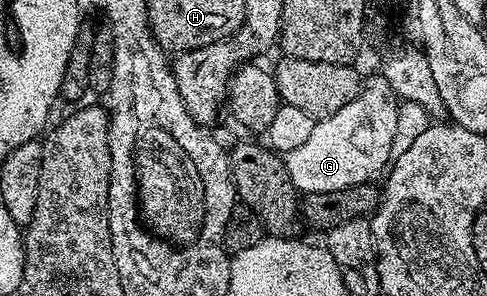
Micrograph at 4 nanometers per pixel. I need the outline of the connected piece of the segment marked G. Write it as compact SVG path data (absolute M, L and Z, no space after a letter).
M378 81L369 87L367 84L354 101L342 105L330 118L317 119L310 138L298 145L298 149L287 151L282 159L297 192L330 193L375 180L375 175L383 172L392 159L391 143L398 126L398 113L393 91L386 82Z

